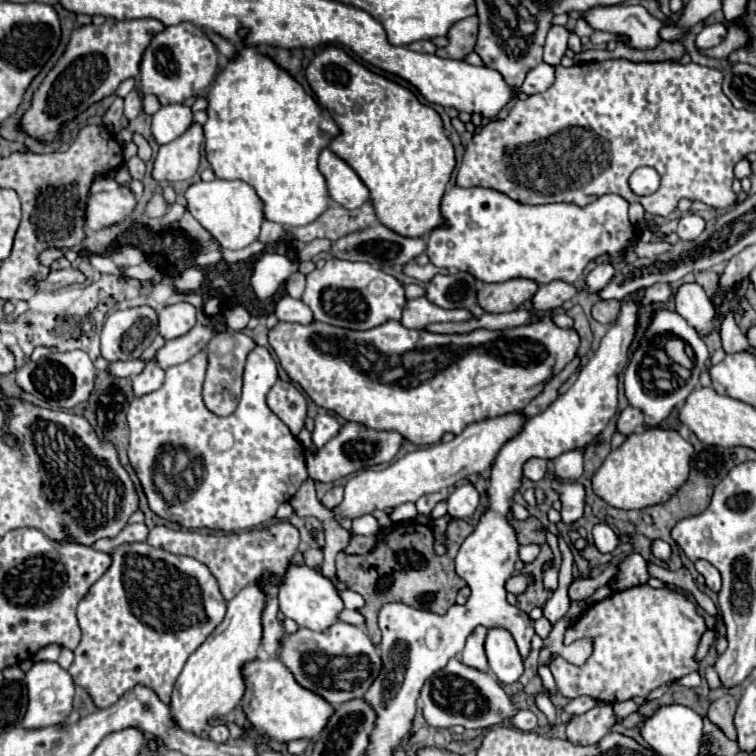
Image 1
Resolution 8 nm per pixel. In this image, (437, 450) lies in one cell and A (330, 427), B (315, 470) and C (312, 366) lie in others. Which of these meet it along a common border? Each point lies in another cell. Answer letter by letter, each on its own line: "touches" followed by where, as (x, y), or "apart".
A: apart
B: touches (371, 467)
C: touches (487, 417)

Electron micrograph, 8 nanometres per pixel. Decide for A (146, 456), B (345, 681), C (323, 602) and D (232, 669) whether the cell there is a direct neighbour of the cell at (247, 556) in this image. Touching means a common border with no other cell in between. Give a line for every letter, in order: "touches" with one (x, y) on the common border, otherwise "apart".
A: touches (224, 532)
B: touches (278, 644)
C: touches (279, 584)
D: touches (262, 607)

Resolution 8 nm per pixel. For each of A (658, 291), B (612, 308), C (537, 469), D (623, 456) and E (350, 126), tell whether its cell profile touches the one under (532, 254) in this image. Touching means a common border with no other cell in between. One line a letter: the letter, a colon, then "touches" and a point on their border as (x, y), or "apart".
A: apart
B: apart
C: apart
D: apart
E: touches (441, 213)

